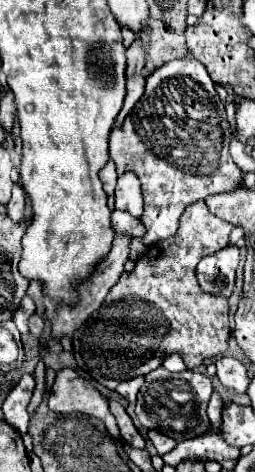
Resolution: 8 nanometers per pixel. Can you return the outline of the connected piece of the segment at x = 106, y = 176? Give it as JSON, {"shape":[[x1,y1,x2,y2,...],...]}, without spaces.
{"shape":[[110,159,102,169,100,169,100,181,104,183,104,191,108,193,108,197,114,195,114,185,116,185,116,179,118,179,118,173,116,173,116,167,114,167,114,161]]}

